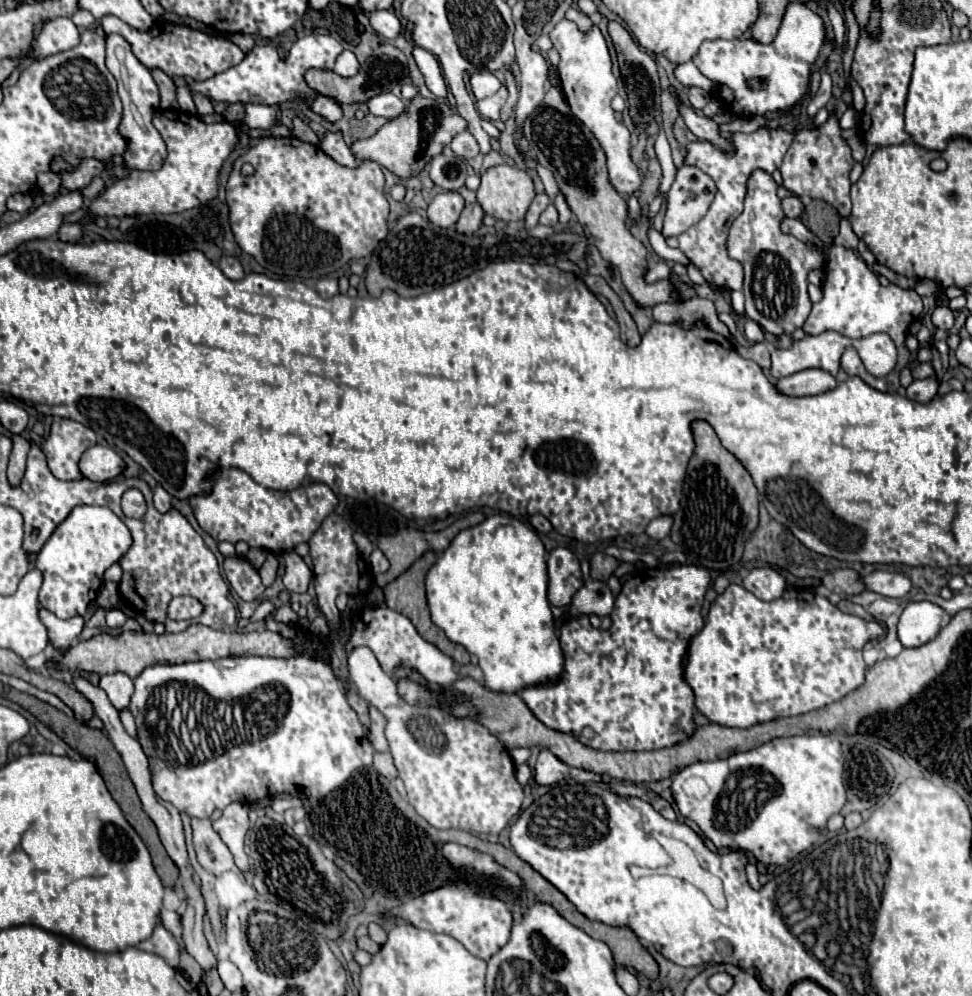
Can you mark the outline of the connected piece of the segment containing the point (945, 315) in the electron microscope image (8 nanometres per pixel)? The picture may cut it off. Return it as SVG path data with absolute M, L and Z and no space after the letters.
M938 306L932 312L932 324L942 330L950 330L954 326L954 312L948 306Z

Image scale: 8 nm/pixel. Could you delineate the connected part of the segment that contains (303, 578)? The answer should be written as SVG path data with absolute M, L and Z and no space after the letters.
M286 552L284 562L286 562L286 574L282 576L284 586L290 592L306 592L306 588L312 580L310 568L304 564L304 560L296 552Z

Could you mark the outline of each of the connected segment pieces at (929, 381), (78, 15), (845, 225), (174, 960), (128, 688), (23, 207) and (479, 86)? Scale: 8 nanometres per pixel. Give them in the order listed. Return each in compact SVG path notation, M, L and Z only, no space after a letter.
M930 376L926 380L914 380L906 388L906 396L914 402L930 402L938 392L938 378Z
M78 10L72 14L72 22L78 26L78 28L90 28L94 24L94 16L86 10Z
M842 218L842 220L840 220L840 232L838 232L834 244L842 244L842 246L846 246L846 248L850 248L850 250L856 250L856 246L858 246L858 236L854 234L848 218Z
M162 922L156 924L152 936L150 936L148 940L140 942L138 948L162 956L162 958L164 958L170 966L174 966L174 968L178 968L178 964L180 964L180 944L178 944L178 940L164 928Z
M122 672L104 674L100 678L100 688L108 694L108 700L116 710L124 710L130 706L130 698L134 694L134 682L130 676Z
M14 194L8 198L8 210L16 210L20 214L26 214L34 206L34 200L30 194Z
M478 72L470 78L470 86L472 86L472 92L474 92L476 100L482 100L482 98L488 98L488 96L496 94L502 84L492 72Z

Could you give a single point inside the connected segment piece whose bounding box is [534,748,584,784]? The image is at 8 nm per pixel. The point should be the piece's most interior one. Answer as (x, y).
(550, 769)

